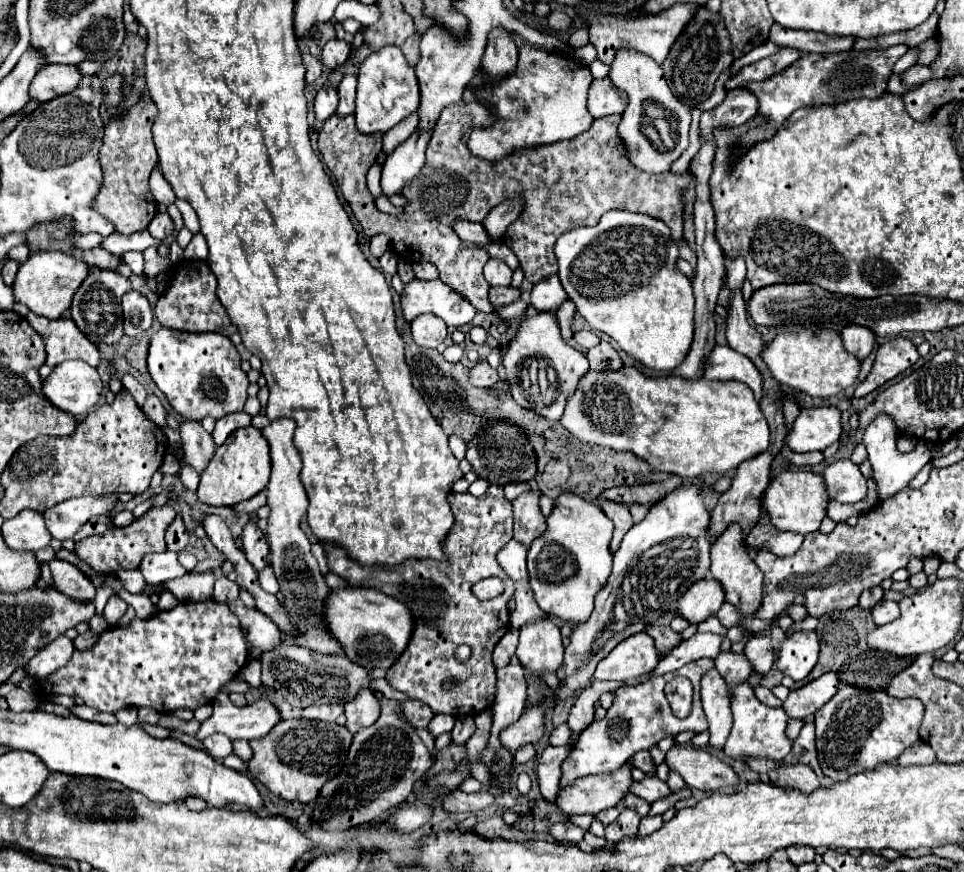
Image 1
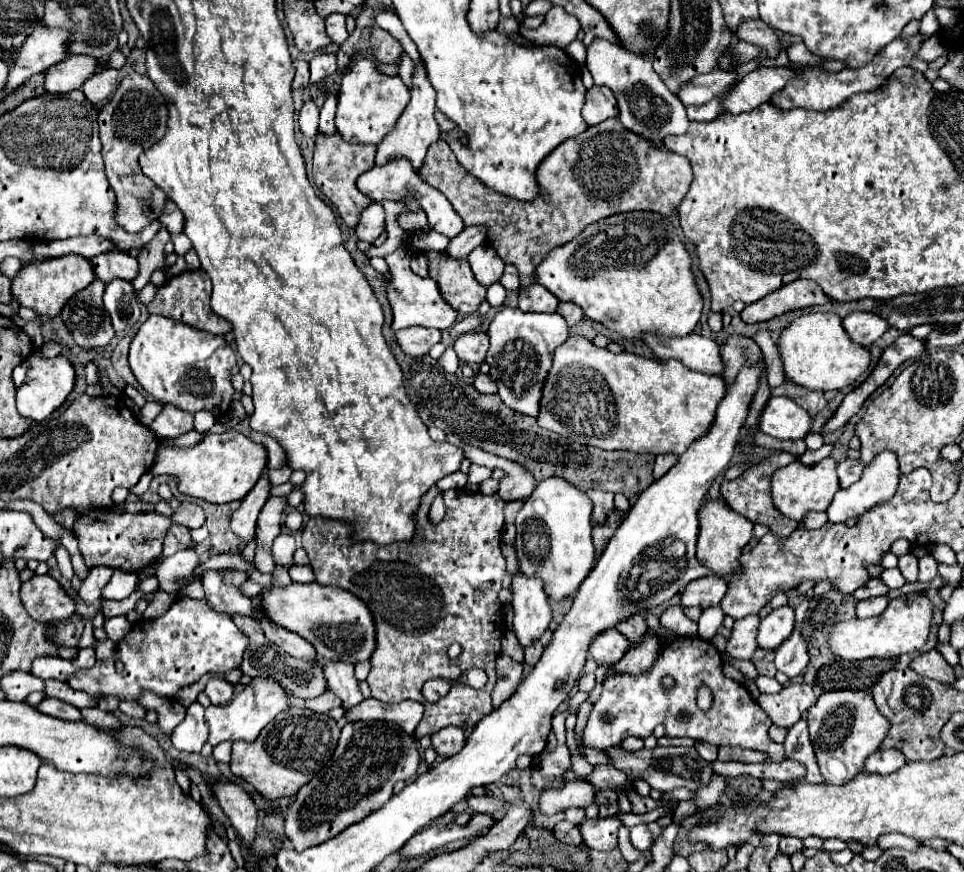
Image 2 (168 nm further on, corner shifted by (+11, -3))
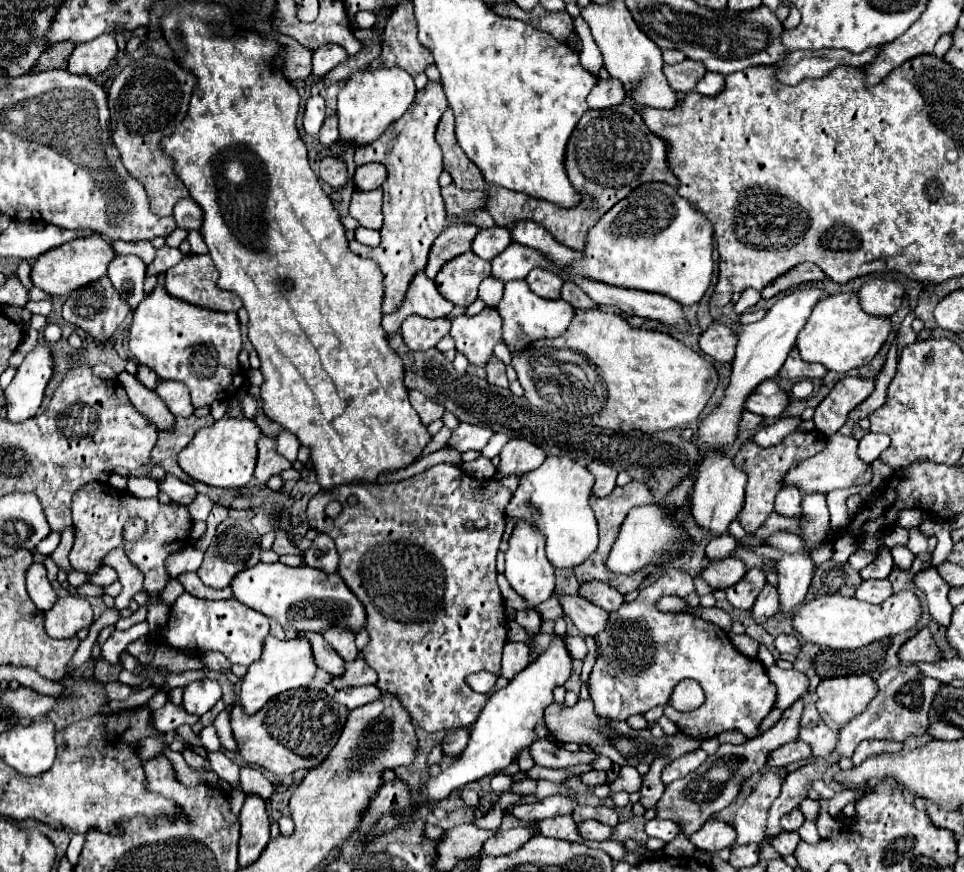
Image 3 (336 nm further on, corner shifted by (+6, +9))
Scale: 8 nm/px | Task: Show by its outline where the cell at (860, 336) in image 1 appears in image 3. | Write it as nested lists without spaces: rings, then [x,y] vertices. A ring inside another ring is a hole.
[[[872,278],[860,288],[858,296],[864,312],[874,316],[892,316],[902,304],[904,286],[894,278]]]

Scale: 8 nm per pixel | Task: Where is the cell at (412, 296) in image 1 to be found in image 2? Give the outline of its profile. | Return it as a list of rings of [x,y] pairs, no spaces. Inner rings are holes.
[[[407,246],[397,248],[385,260],[387,260],[389,270],[391,270],[391,278],[389,278],[389,286],[387,286],[387,298],[389,298],[389,304],[393,308],[393,324],[391,324],[391,328],[395,332],[401,330],[401,328],[407,328],[407,326],[427,326],[427,328],[447,330],[457,322],[459,314],[441,296],[437,282],[431,280],[431,278],[419,278],[419,276],[415,276],[411,272],[411,268],[409,268],[411,250]]]

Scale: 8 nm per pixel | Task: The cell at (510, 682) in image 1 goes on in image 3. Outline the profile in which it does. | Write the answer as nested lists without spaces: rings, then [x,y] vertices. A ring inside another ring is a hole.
[[[508,642],[502,656],[502,676],[512,680],[530,664],[530,648],[524,642]]]

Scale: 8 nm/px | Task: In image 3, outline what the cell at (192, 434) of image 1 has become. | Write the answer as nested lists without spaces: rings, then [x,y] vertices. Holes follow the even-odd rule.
[[[158,380],[154,392],[164,400],[174,416],[190,416],[194,412],[188,388],[176,380]]]

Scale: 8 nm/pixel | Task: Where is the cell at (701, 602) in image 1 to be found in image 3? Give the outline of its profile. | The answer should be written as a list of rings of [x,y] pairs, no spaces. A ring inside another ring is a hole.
[[[724,558],[720,562],[710,562],[702,570],[702,578],[714,590],[722,590],[722,588],[730,588],[732,584],[736,584],[746,572],[748,568],[740,558]]]

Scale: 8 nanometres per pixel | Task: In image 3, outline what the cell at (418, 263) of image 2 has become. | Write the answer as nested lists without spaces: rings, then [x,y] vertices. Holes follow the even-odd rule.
[[[452,224],[452,226],[448,226],[436,238],[436,244],[432,246],[432,252],[430,252],[430,258],[428,258],[428,268],[424,270],[424,274],[428,278],[436,278],[438,270],[448,260],[452,260],[452,258],[456,258],[456,256],[470,250],[476,232],[478,232],[478,228],[470,226],[470,224],[460,224],[460,226]]]

